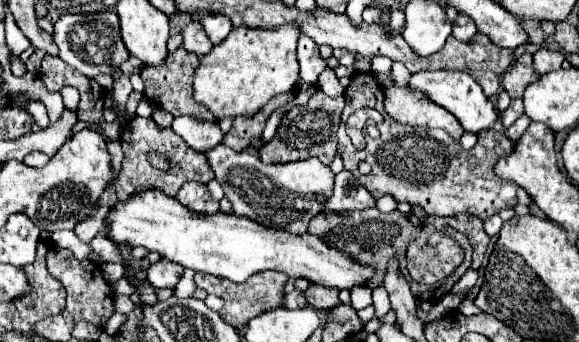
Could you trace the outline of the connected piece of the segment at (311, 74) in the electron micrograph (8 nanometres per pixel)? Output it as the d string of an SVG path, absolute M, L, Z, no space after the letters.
M303 34L299 36L299 44L297 44L297 60L301 66L299 78L307 84L315 84L317 76L327 68L327 62L319 54L319 44L315 44L315 40Z

